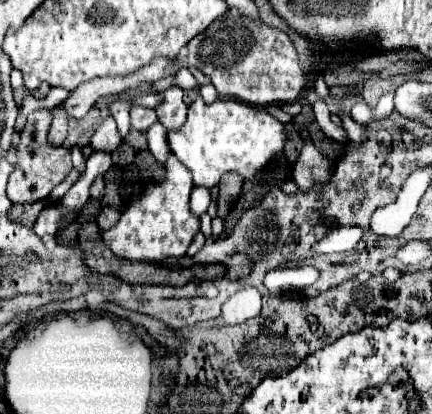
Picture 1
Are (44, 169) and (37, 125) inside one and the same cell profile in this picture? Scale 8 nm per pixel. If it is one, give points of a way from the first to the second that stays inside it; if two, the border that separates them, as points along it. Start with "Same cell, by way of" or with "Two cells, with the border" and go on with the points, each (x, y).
Same cell, by way of (41, 147)

